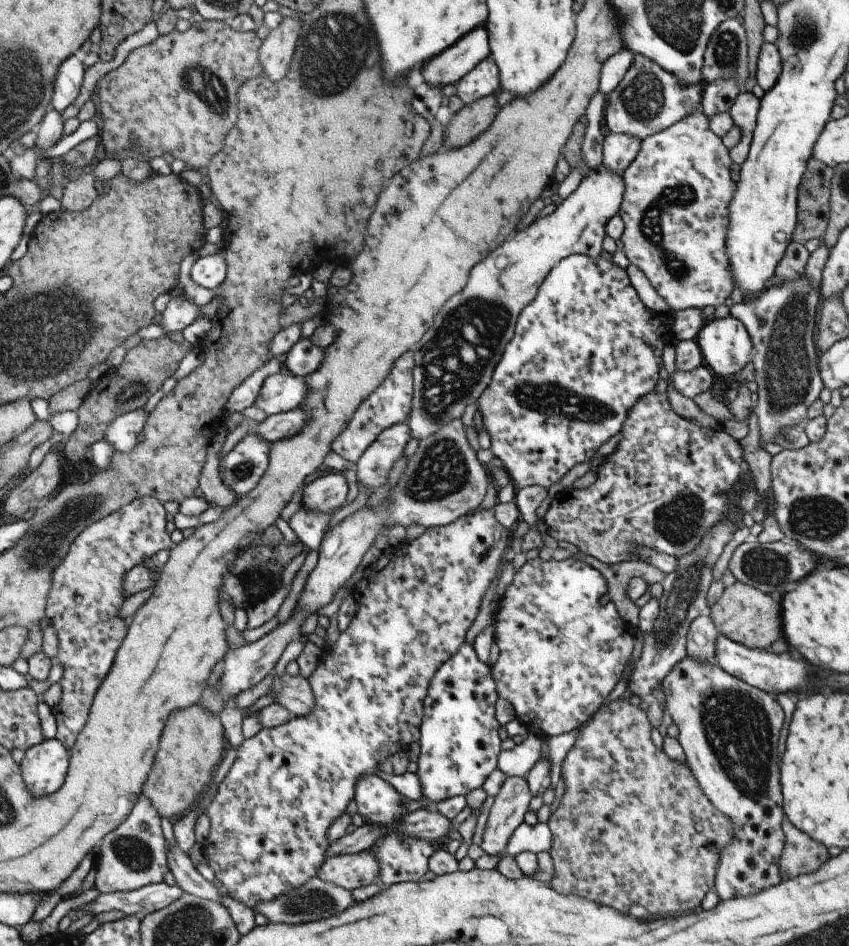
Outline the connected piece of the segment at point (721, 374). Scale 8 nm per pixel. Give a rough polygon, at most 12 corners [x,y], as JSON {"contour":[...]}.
{"contour":[[708,318],[695,341],[718,381],[753,352],[745,326]]}

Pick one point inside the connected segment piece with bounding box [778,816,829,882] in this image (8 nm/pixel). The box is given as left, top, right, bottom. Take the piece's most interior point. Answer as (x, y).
(800, 855)

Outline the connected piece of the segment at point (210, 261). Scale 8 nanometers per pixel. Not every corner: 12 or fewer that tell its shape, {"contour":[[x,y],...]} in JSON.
{"contour":[[219,252],[193,262],[189,278],[215,290],[223,282],[227,261]]}

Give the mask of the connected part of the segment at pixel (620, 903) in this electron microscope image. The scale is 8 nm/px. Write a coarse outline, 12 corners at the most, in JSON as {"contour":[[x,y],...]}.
{"contour":[[645,711],[560,767],[549,884],[691,914],[733,828]]}

